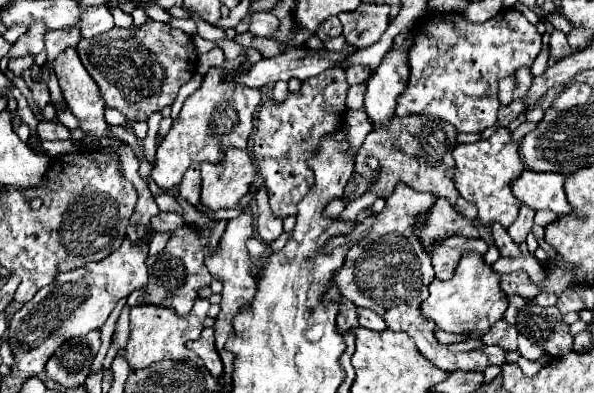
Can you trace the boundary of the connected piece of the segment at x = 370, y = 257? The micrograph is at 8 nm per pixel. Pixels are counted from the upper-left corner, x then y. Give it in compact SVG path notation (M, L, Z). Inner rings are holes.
M399 182L393 194L387 198L387 206L381 214L367 218L365 232L359 240L353 242L345 256L345 264L333 276L335 286L339 292L351 300L359 308L369 308L377 312L391 330L403 330L409 338L415 340L419 352L429 358L429 362L437 364L441 370L447 372L471 372L471 370L485 370L491 364L503 366L505 364L505 350L499 346L483 346L473 352L449 352L447 346L441 346L433 336L433 322L421 318L421 302L427 298L427 286L433 282L433 266L431 256L421 246L421 240L415 234L415 226L425 214L433 208L437 196L431 192L417 192L407 184Z

